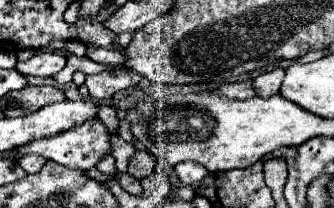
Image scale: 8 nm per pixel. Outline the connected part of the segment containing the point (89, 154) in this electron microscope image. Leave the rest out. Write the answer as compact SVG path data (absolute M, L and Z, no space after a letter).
M94 118L94 120L88 120L80 126L74 126L72 130L64 130L62 134L56 134L52 138L38 138L36 142L28 142L28 144L20 146L18 152L20 154L38 154L38 156L44 156L46 160L58 162L66 168L86 172L86 170L94 168L100 162L100 158L104 158L104 154L112 154L110 132L98 118Z

